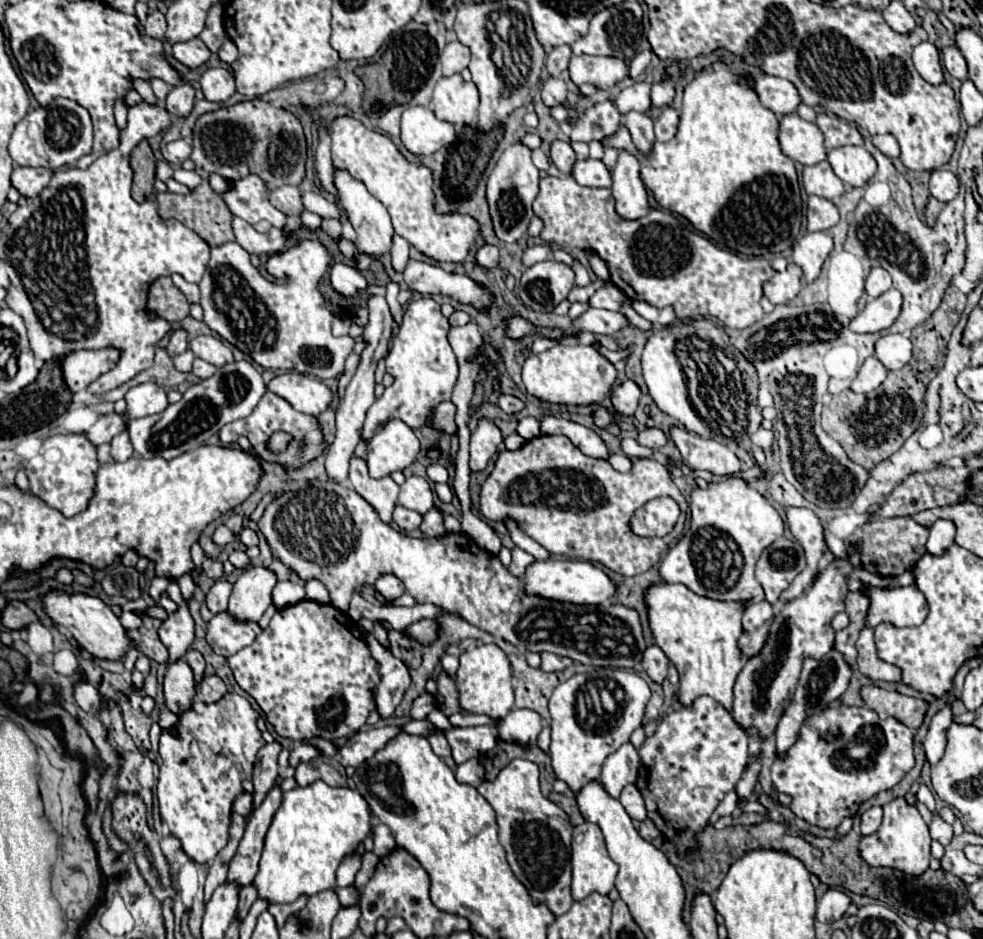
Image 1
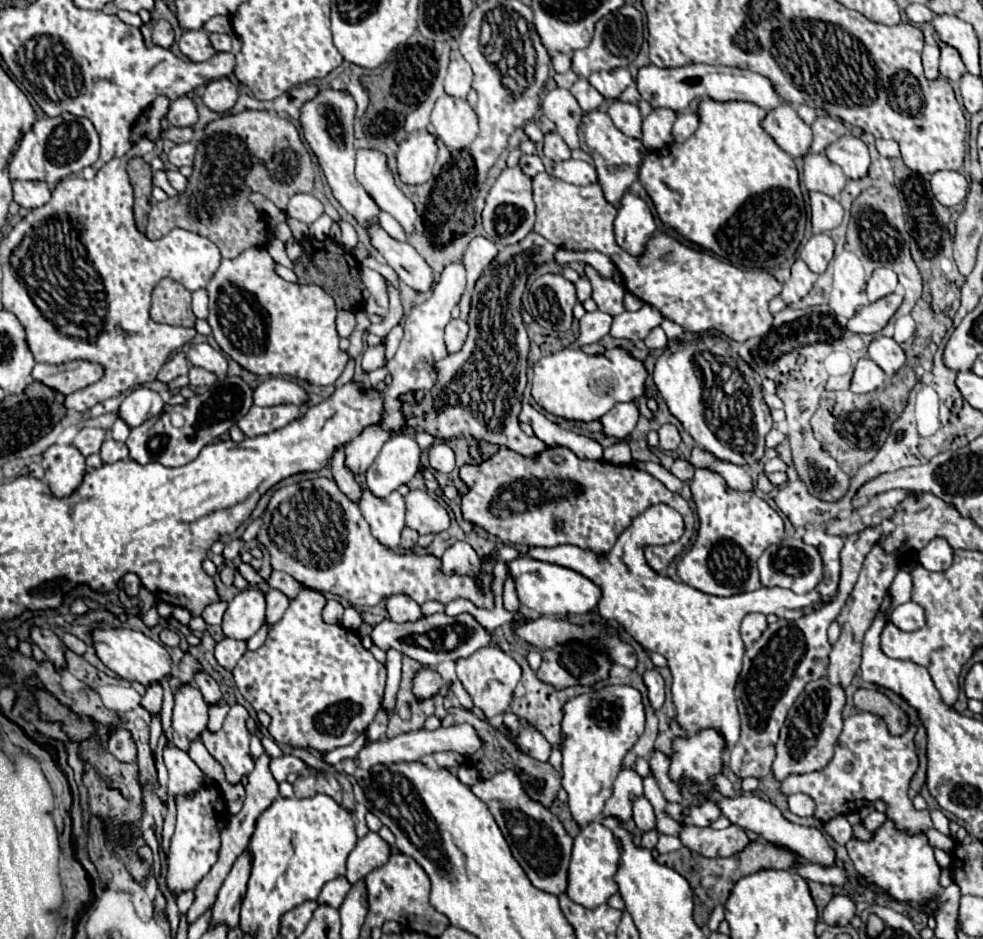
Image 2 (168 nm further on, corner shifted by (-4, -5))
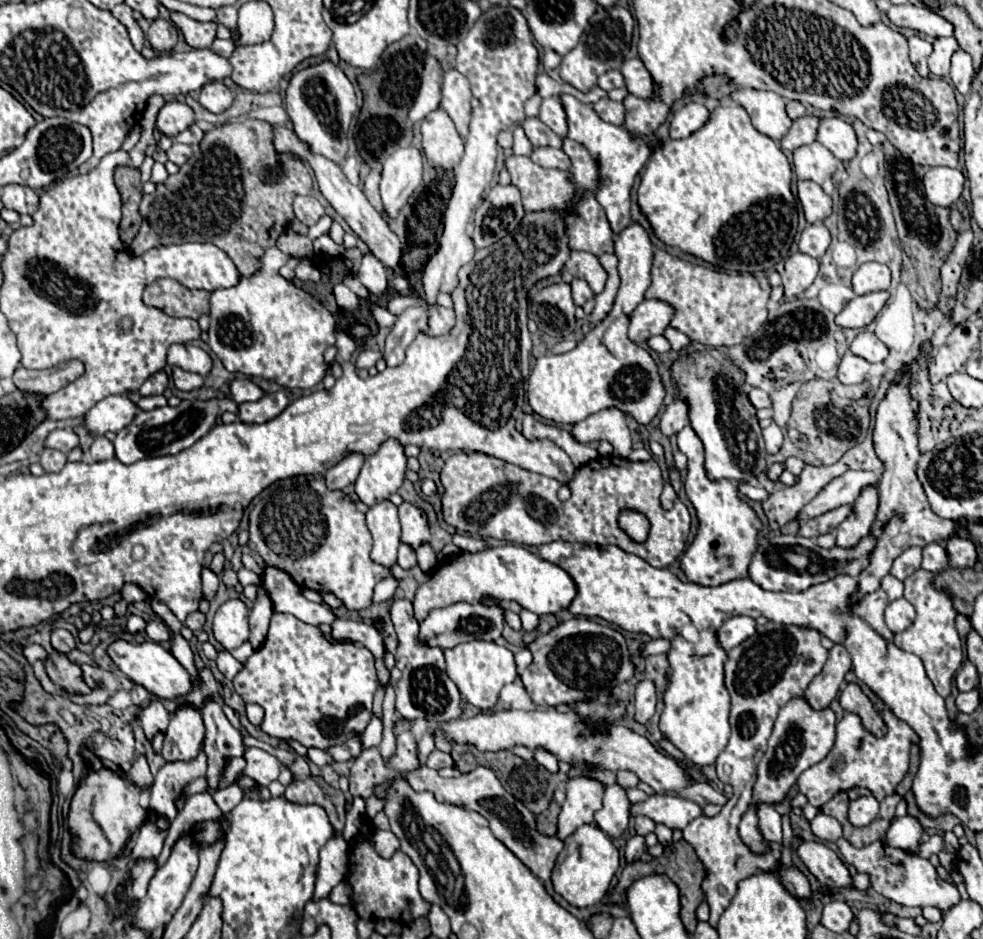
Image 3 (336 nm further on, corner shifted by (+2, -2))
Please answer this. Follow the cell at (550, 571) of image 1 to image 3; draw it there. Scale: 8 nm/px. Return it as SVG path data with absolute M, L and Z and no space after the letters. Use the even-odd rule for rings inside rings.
M506 543L504 546L488 546L480 552L460 552L452 558L440 560L428 580L418 586L416 596L412 600L414 618L422 622L430 610L444 608L456 602L478 604L484 598L494 598L500 602L516 600L522 608L536 614L556 614L576 596L574 580L556 564L546 562L538 554L530 552L524 546Z

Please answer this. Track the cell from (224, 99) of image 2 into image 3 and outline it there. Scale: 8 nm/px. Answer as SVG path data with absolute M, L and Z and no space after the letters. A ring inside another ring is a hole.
M210 82L210 84L206 84L200 90L200 98L198 98L198 102L206 110L216 112L216 114L218 112L224 112L226 108L230 108L232 106L232 100L234 100L232 92L222 82Z

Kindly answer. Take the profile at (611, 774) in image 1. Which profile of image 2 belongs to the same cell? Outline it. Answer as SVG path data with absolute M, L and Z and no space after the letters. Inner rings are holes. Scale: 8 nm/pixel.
M624 767L614 781L614 791L612 791L612 797L606 801L604 815L614 815L624 823L630 821L632 801L638 795L642 795L642 777L634 769Z

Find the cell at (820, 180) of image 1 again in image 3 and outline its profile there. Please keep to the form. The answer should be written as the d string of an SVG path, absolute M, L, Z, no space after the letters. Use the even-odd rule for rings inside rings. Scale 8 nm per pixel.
M812 142L794 150L794 172L800 180L814 180L822 184L836 172L838 164L840 160L834 158L834 154L820 142Z

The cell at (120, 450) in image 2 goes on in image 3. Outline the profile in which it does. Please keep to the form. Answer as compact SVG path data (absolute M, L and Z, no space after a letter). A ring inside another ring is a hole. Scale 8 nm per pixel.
M96 436L88 452L90 452L92 460L96 460L96 462L114 458L114 446L112 446L112 442L106 436Z

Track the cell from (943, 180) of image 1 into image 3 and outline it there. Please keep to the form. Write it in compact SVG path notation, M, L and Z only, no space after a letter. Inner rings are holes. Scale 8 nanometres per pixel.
M930 168L924 176L926 198L936 206L952 206L964 188L964 176L958 168Z

